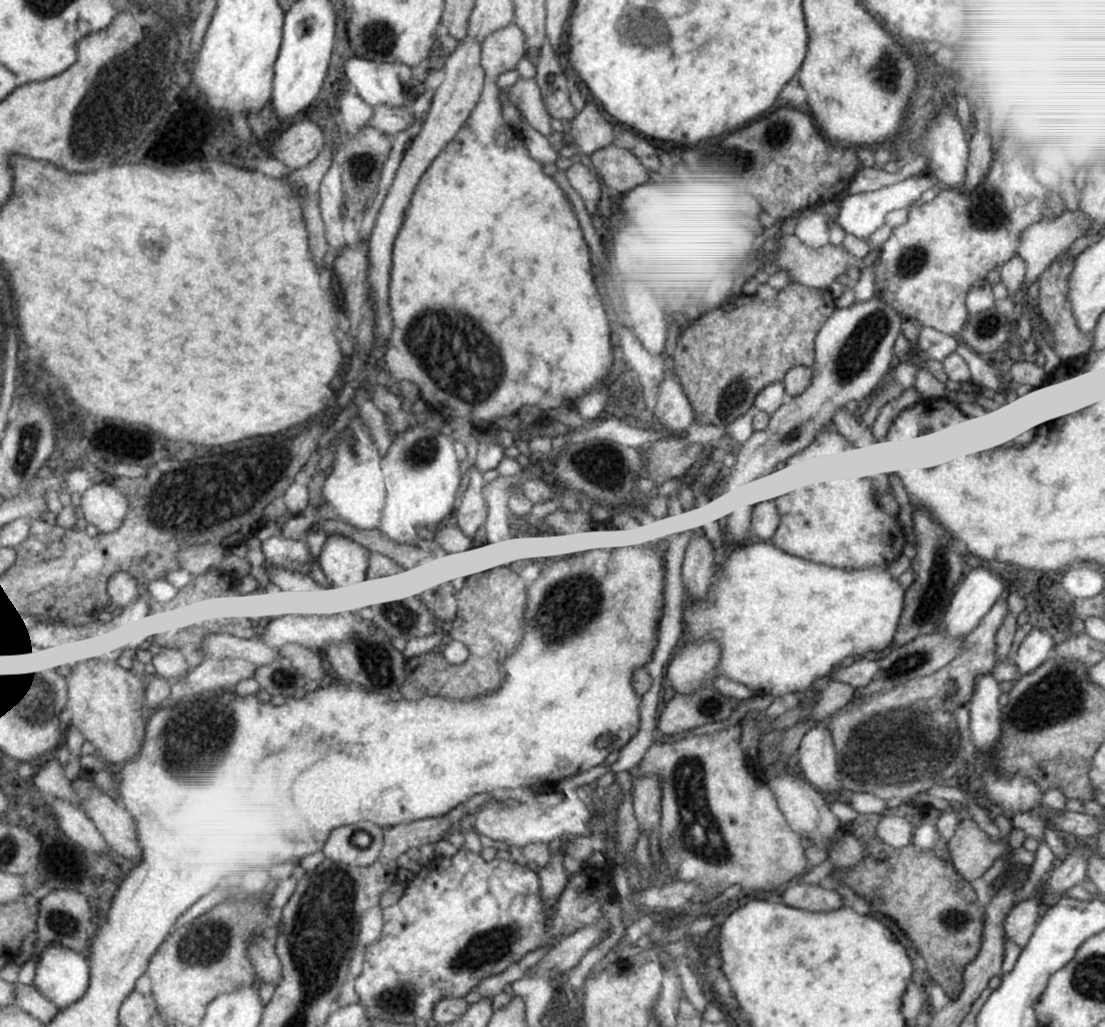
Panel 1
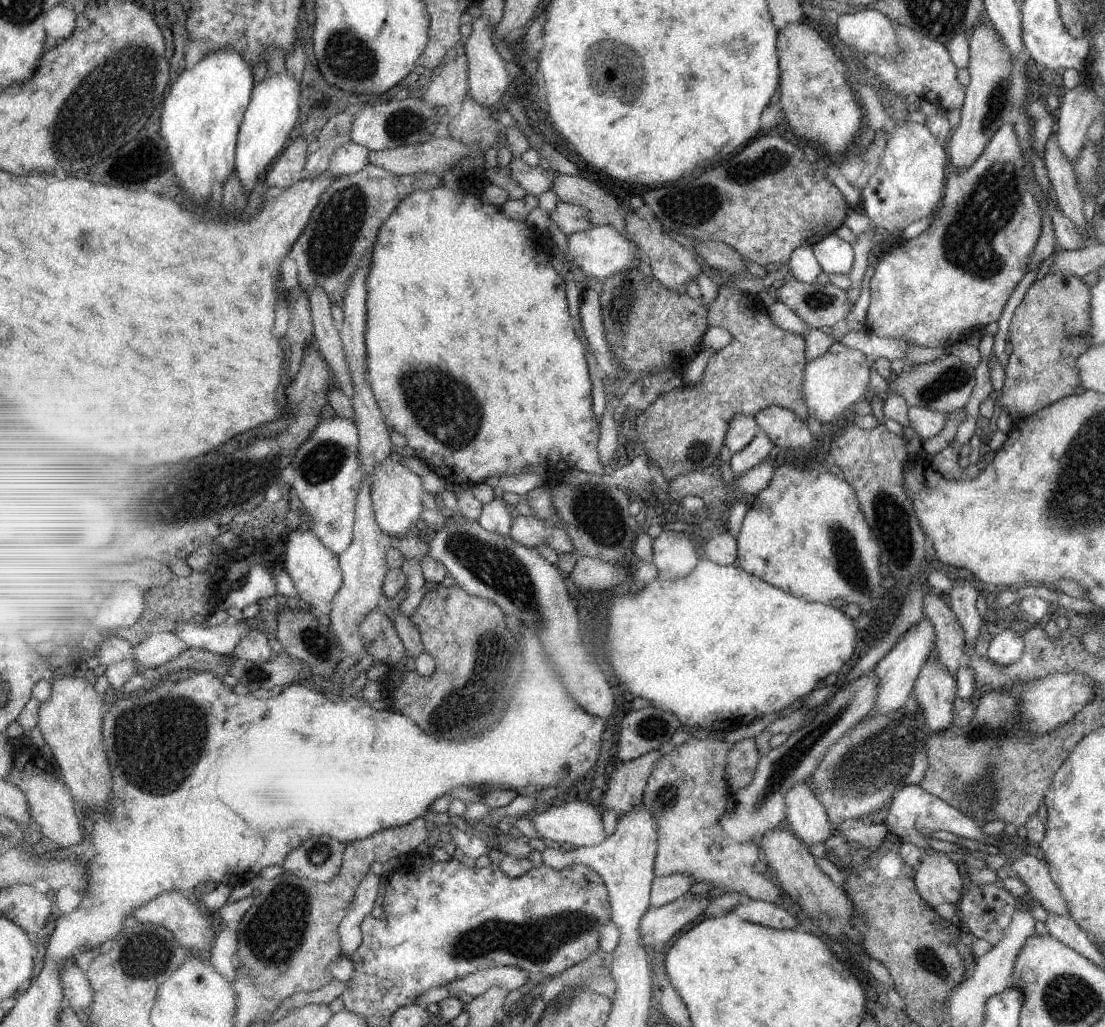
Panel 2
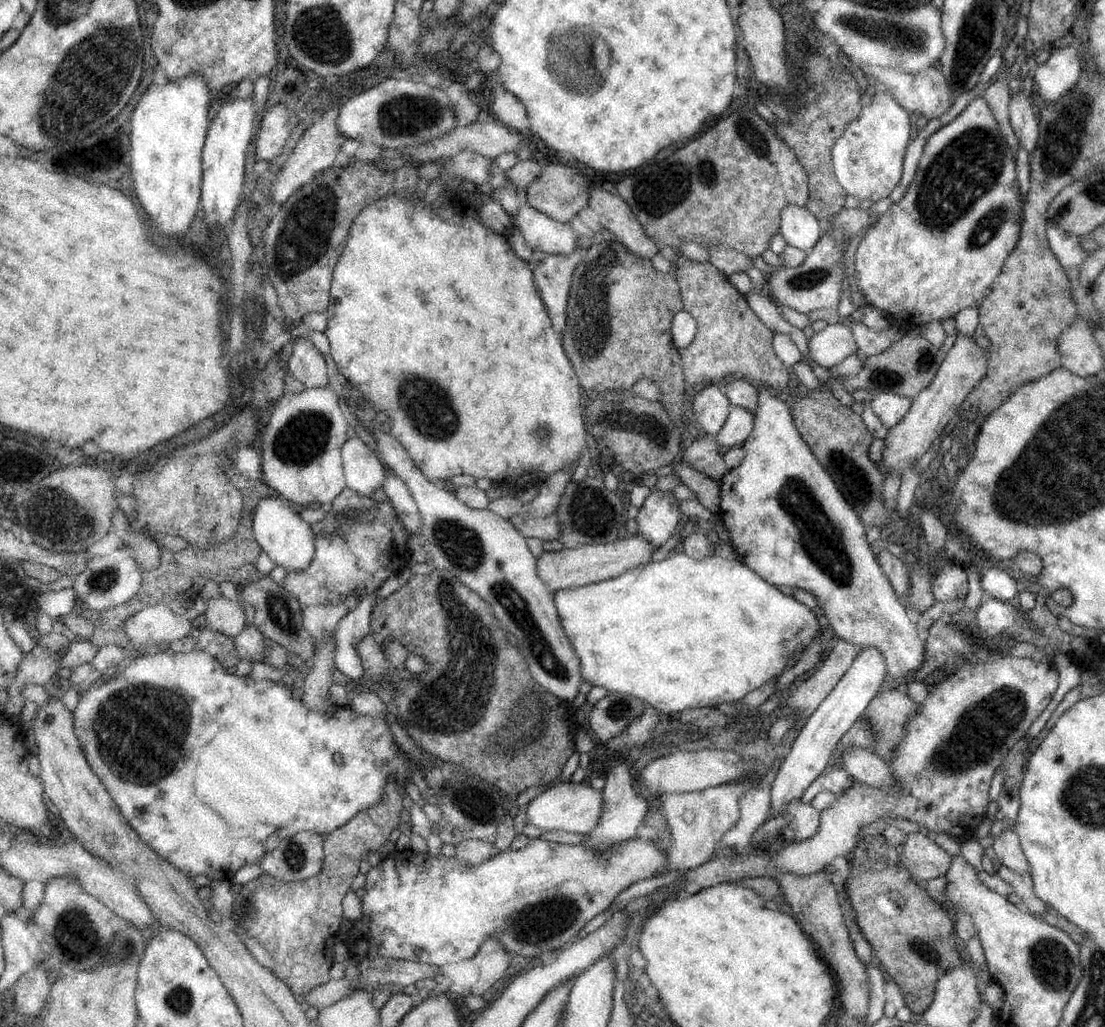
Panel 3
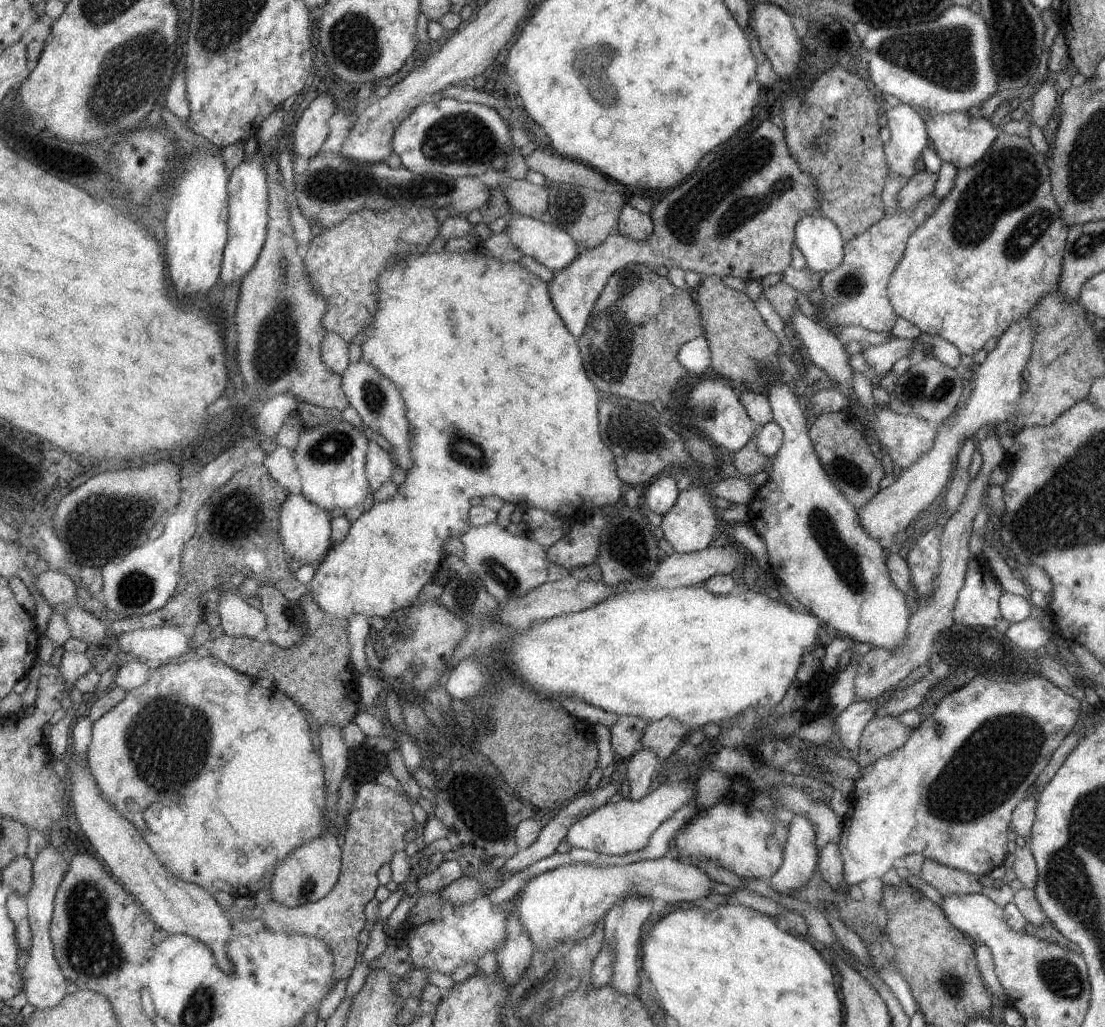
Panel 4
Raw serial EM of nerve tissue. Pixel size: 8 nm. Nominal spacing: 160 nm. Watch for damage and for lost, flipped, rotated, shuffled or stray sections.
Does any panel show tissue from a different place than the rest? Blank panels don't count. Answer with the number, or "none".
none

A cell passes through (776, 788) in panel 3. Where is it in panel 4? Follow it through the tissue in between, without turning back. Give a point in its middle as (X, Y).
(799, 865)

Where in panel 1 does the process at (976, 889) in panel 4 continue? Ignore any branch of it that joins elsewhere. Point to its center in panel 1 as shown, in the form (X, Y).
(972, 852)

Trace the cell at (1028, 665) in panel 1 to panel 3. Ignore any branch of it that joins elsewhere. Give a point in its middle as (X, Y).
(996, 616)

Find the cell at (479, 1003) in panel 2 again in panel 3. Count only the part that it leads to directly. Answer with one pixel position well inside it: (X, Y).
(492, 960)

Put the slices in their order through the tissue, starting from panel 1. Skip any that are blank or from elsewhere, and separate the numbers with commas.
1, 2, 3, 4

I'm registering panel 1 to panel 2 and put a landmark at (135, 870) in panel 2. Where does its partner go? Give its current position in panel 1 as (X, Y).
(177, 871)

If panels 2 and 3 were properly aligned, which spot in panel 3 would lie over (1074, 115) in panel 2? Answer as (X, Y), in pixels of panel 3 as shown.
(1045, 92)

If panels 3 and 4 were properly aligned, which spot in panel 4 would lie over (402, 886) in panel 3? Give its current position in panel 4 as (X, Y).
(420, 900)

